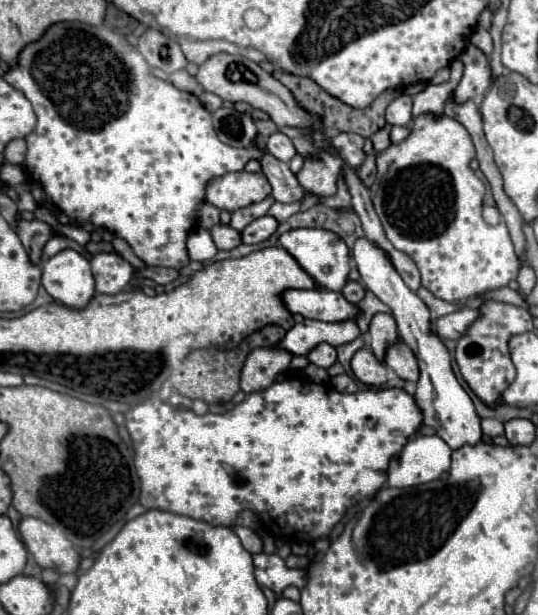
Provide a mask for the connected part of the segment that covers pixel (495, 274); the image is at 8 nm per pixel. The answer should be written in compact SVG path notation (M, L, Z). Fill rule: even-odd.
M431 114L417 116L411 124L411 136L405 142L391 144L383 152L375 154L377 180L371 188L371 200L391 244L417 264L421 272L421 284L441 300L457 306L479 308L481 300L477 300L477 296L481 296L481 292L507 286L511 280L515 280L521 268L521 260L513 250L513 242L505 224L489 226L481 216L485 184L469 168L469 162L473 158L475 146L471 142L471 136L465 132L465 128L461 128L457 120L447 116L435 120Z

